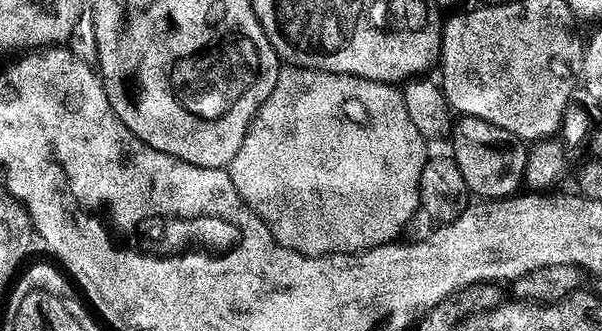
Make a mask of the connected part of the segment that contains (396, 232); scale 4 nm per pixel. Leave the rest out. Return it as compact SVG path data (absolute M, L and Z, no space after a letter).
M285 64L275 80L275 88L271 88L271 96L267 96L259 112L255 112L247 128L247 136L243 136L243 144L239 144L235 160L229 162L227 169L231 176L231 184L235 184L235 192L239 192L239 196L243 196L247 205L261 217L263 224L267 224L271 236L275 236L275 240L283 244L283 248L304 254L357 254L360 250L370 250L388 242L398 241L405 234L405 225L411 220L412 213L421 208L419 180L427 161L425 144L427 138L407 116L404 96L396 85L350 74L336 74Z

